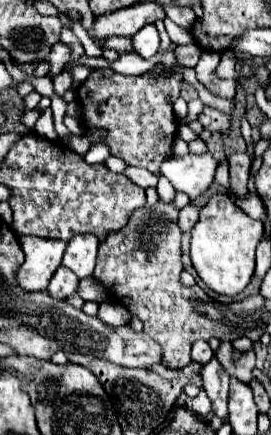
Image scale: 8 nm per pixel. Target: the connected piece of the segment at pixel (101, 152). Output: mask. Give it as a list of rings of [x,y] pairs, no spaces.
[[[95,144],[95,146],[89,148],[89,152],[87,152],[83,158],[87,160],[87,164],[101,164],[101,162],[105,162],[107,156],[109,156],[107,146],[103,146],[103,144]]]

